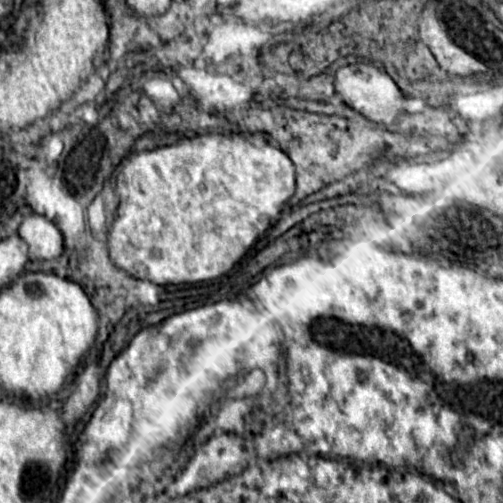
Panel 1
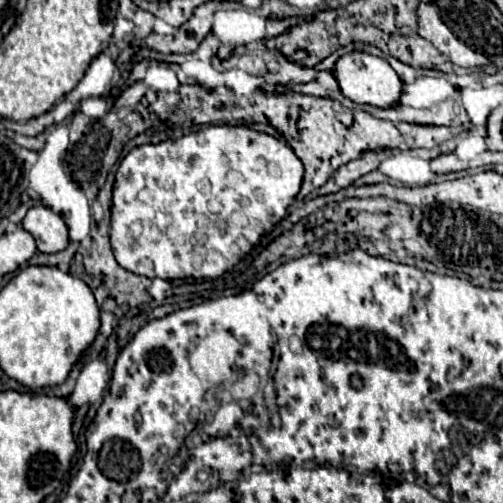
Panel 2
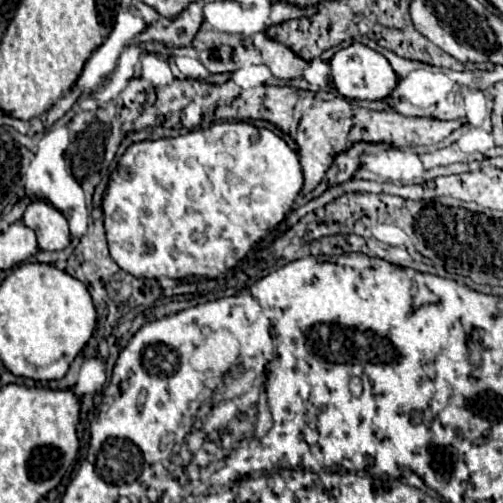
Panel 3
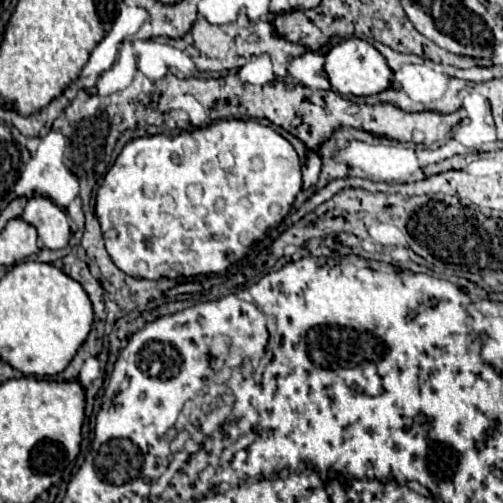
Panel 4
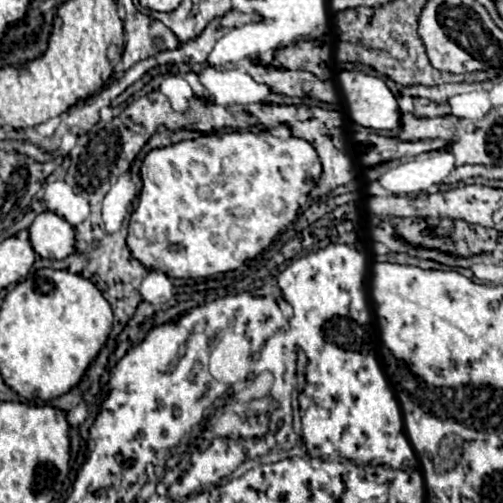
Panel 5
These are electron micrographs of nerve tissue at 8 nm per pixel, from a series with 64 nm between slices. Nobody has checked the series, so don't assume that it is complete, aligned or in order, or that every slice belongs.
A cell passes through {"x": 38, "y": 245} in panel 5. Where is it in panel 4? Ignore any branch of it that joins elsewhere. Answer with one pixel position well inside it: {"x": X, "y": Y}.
{"x": 51, "y": 220}

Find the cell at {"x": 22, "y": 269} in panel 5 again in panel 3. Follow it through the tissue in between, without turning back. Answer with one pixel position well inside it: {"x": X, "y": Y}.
{"x": 14, "y": 247}

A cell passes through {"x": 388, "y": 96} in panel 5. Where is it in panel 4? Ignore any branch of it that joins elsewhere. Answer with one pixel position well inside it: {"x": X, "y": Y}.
{"x": 355, "y": 68}

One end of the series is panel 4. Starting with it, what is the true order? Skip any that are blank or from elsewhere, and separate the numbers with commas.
4, 3, 2, 1, 5

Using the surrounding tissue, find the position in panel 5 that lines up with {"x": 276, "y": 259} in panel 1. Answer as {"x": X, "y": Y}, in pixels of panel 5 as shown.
{"x": 303, "y": 250}

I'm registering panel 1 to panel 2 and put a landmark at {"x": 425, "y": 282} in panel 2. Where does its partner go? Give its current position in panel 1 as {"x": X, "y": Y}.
{"x": 430, "y": 277}

